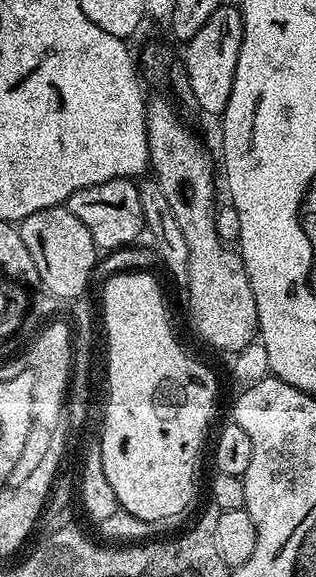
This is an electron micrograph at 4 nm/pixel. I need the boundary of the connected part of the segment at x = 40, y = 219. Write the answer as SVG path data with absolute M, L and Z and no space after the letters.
M55 205L46 211L34 211L19 222L22 243L30 250L34 258L34 267L38 267L40 285L52 297L61 297L71 302L83 298L89 292L88 283L93 280L93 269L98 262L98 250L86 223L78 219L64 205Z

